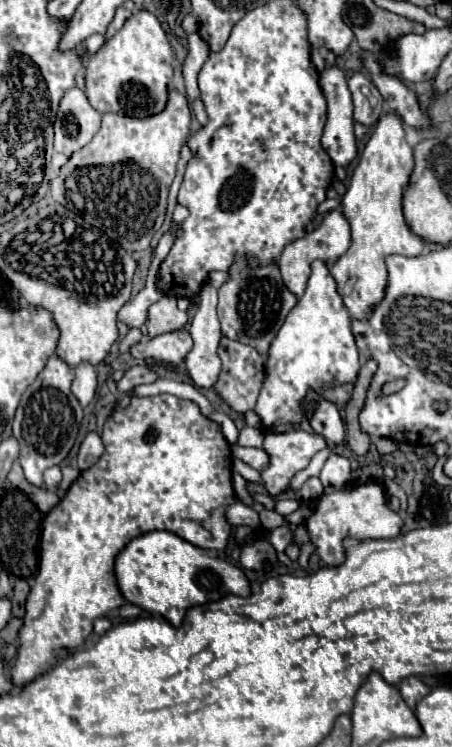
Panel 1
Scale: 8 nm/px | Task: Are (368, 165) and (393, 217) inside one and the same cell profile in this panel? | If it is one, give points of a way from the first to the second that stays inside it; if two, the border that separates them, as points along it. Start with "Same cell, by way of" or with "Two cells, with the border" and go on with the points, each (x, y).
Same cell, by way of (395, 186)

